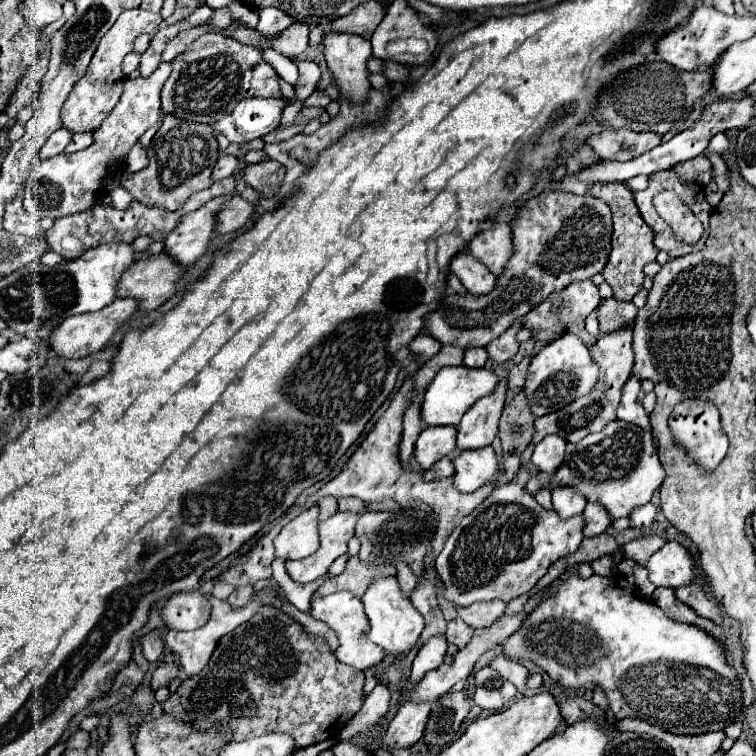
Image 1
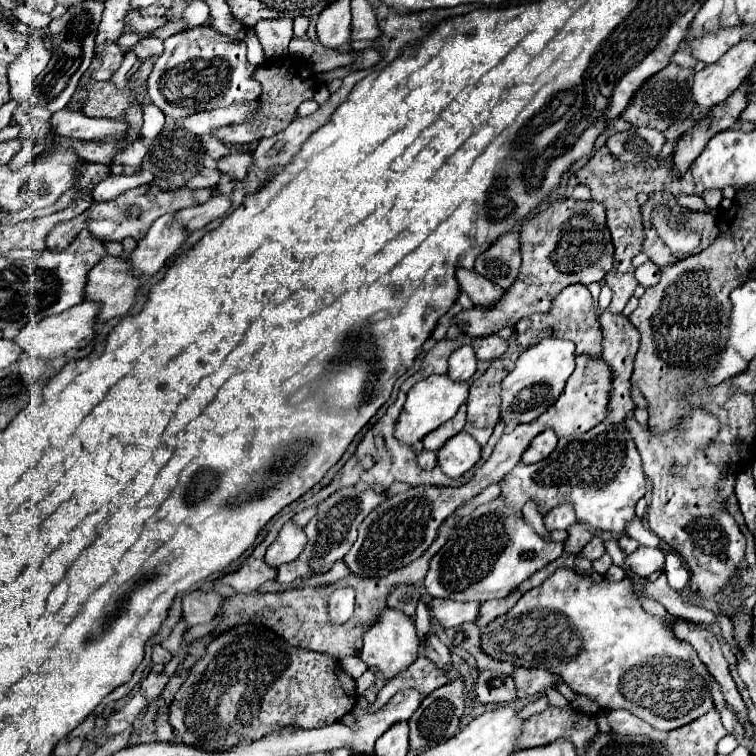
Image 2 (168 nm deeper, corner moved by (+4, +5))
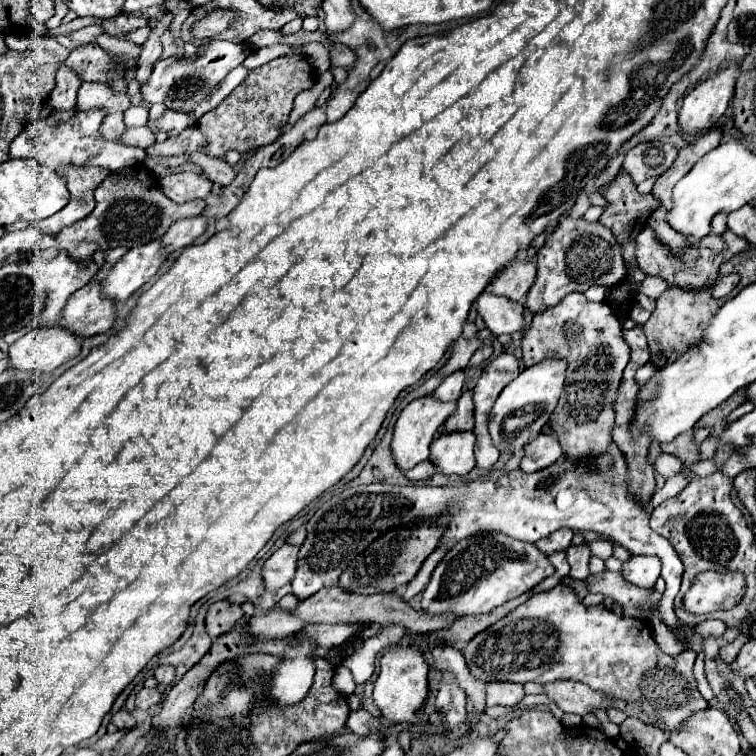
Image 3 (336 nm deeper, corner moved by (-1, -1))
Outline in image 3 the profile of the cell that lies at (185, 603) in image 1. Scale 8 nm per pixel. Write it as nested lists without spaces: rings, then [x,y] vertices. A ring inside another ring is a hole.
[[[226,600],[214,602],[206,612],[206,632],[212,638],[218,638],[220,634],[230,632],[242,618],[244,618],[244,612],[238,604],[230,604]]]

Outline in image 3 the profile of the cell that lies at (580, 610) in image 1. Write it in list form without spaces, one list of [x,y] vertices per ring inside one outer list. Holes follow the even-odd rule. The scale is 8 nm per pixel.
[[[554,586],[552,590],[534,594],[530,600],[520,604],[514,612],[510,612],[506,618],[498,620],[490,630],[484,630],[482,634],[474,636],[464,646],[464,656],[470,666],[470,672],[484,680],[484,682],[554,682],[554,680],[578,680],[582,684],[588,684],[592,690],[600,690],[608,698],[618,698],[624,702],[636,702],[638,708],[648,716],[654,718],[654,726],[660,730],[674,732],[680,728],[686,718],[696,714],[698,710],[706,710],[708,702],[702,698],[696,678],[694,678],[694,652],[684,652],[678,656],[668,656],[660,650],[660,646],[652,638],[652,630],[646,620],[626,618],[618,616],[612,610],[598,606],[584,606],[574,590],[568,586]]]

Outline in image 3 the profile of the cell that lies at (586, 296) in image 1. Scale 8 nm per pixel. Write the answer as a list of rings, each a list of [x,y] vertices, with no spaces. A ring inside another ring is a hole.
[[[572,292],[558,306],[534,314],[530,328],[522,334],[522,362],[532,366],[544,358],[566,358],[570,370],[566,374],[562,398],[550,418],[564,454],[570,458],[594,456],[606,450],[612,440],[610,430],[614,424],[614,398],[622,370],[630,358],[630,350],[622,338],[620,322],[606,302],[590,302],[584,294]]]

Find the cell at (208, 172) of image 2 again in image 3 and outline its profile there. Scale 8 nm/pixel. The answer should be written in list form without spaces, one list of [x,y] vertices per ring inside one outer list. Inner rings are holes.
[[[182,172],[160,180],[160,190],[176,204],[184,204],[196,198],[206,198],[212,190],[212,182],[204,174]]]

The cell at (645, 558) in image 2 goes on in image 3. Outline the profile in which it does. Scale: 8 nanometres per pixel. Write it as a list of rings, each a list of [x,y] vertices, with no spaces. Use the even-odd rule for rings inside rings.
[[[632,556],[624,562],[622,576],[642,588],[652,588],[660,576],[660,558],[658,556]]]

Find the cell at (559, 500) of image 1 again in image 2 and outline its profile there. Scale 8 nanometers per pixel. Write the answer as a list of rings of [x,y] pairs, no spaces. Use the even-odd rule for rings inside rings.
[[[561,504],[557,508],[553,508],[545,518],[543,518],[543,524],[545,528],[551,532],[551,530],[567,530],[571,524],[575,522],[575,512],[569,504]]]

